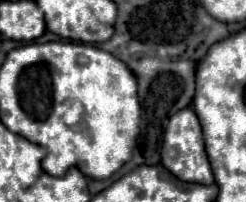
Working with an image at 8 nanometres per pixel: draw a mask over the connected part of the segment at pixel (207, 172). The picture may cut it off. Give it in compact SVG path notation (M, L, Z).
M186 107L170 117L170 123L164 131L164 145L162 145L162 165L180 181L188 183L200 183L200 185L212 185L214 175L204 151L204 139L202 129L198 123L198 117L194 115L192 107Z

